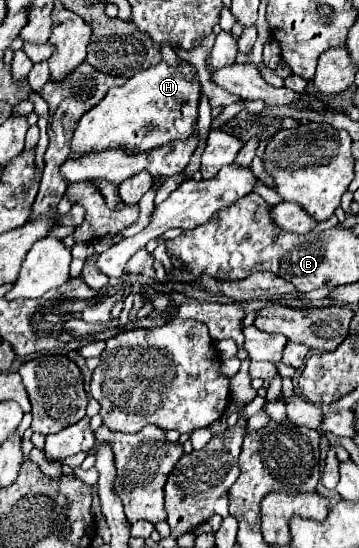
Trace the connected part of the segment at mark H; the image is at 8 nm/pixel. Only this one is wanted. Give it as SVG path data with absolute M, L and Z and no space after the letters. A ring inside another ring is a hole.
M160 61L156 67L130 77L122 87L112 87L96 107L84 113L72 137L72 149L82 155L90 149L120 149L120 145L148 151L174 139L184 141L196 129L200 95L196 71L190 63L182 61L178 65L168 65Z

